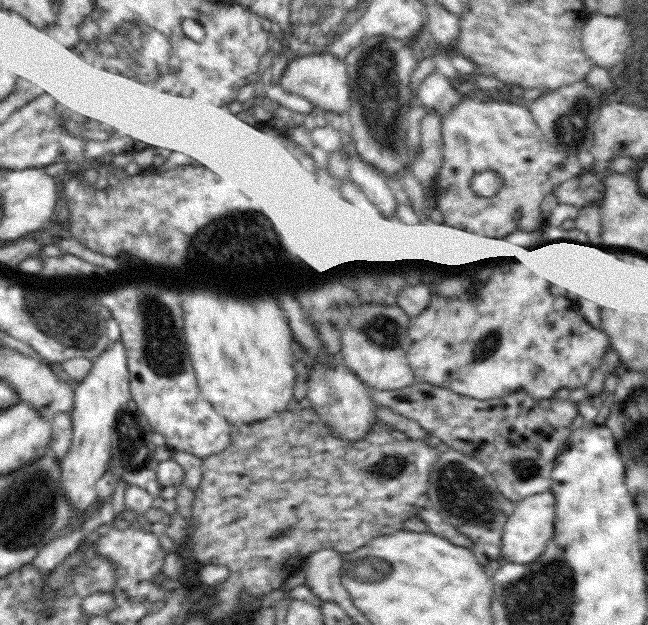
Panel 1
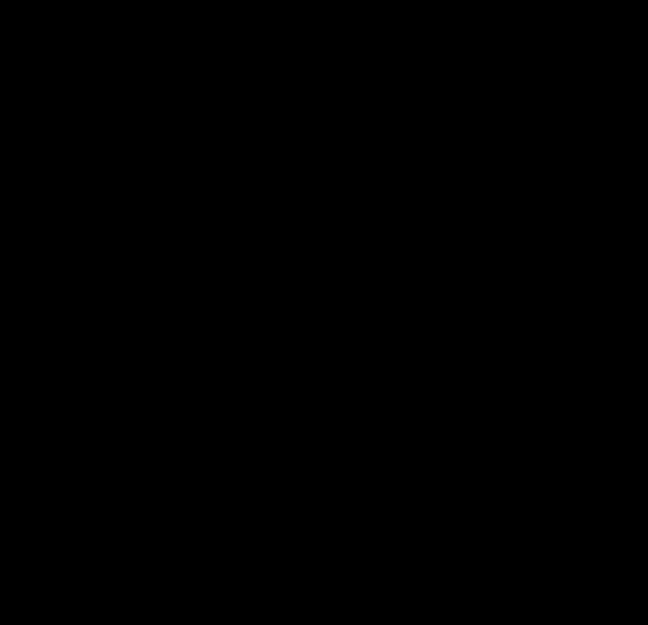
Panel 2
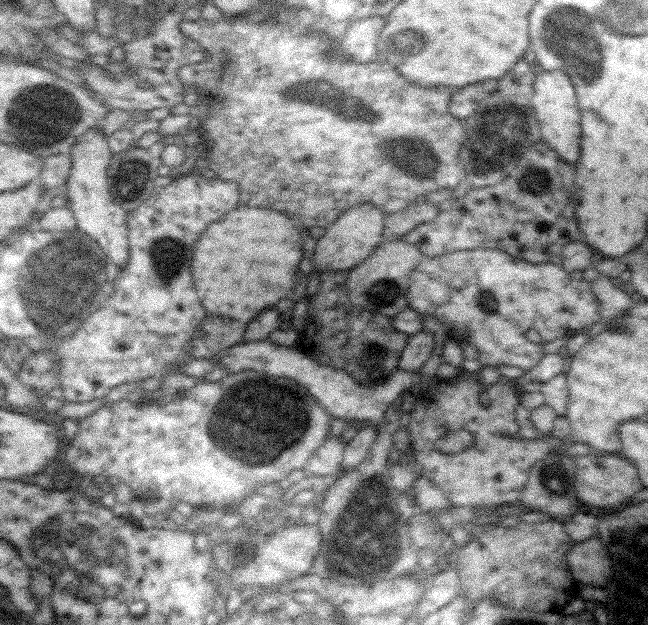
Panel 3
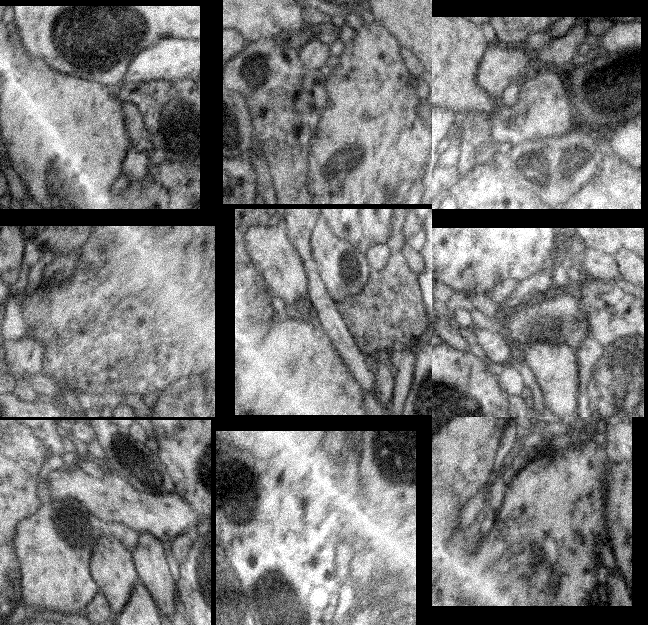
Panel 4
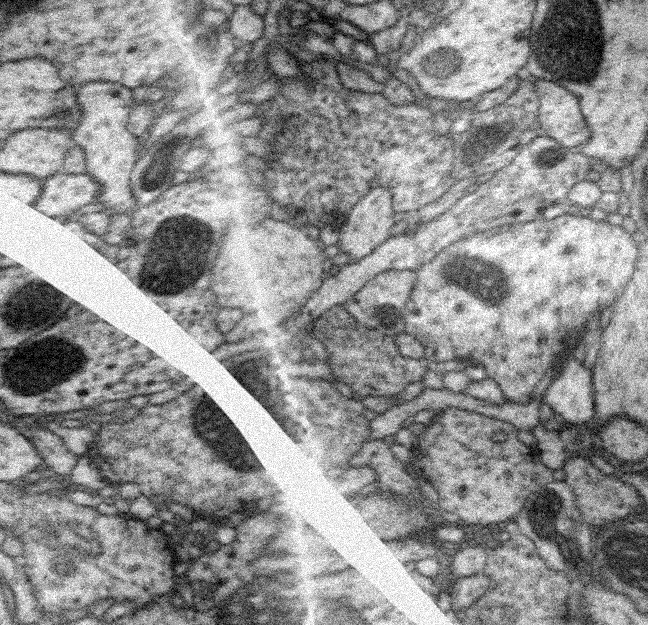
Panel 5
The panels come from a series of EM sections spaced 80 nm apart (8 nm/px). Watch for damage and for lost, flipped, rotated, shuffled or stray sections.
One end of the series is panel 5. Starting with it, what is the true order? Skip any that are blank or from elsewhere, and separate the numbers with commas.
5, 4, 1, 3

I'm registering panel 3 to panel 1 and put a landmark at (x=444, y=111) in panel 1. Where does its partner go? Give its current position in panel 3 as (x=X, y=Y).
(x=435, y=505)

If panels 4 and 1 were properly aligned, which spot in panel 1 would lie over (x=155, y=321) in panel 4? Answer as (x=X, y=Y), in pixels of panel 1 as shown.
(x=269, y=474)

